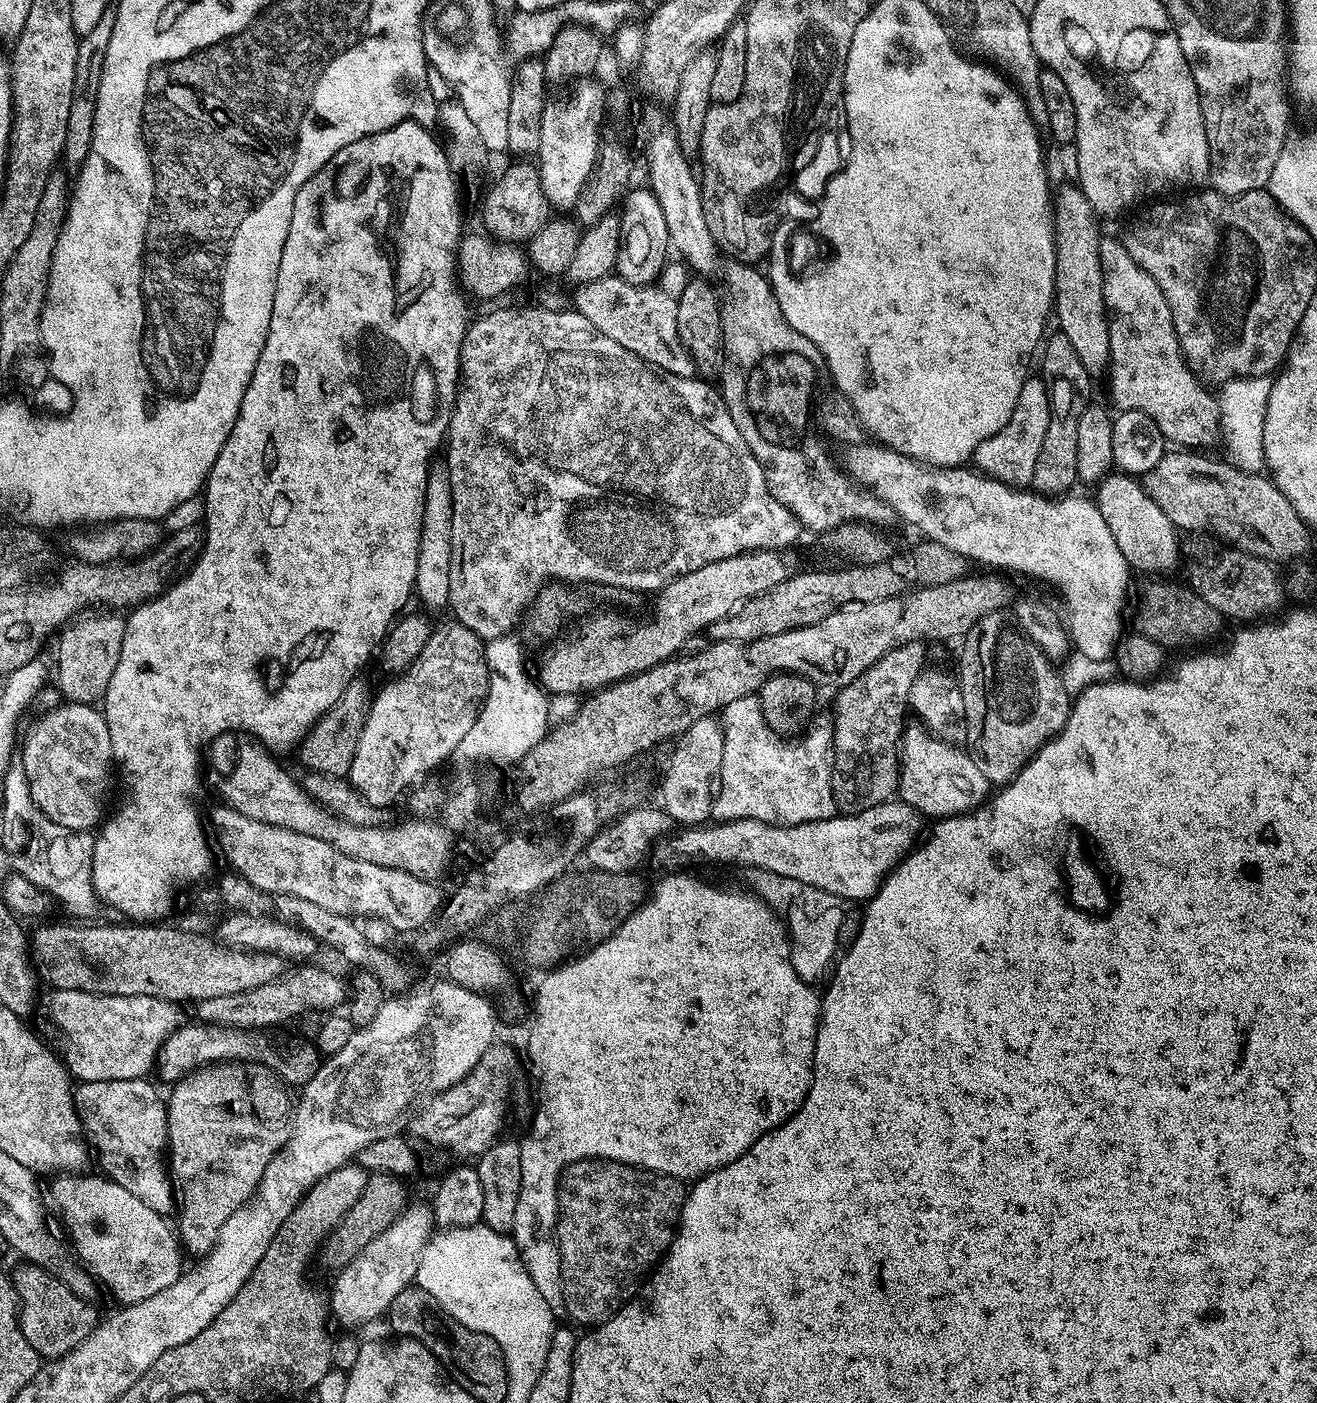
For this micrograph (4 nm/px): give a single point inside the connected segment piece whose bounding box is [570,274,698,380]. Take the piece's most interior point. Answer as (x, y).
(642, 317)

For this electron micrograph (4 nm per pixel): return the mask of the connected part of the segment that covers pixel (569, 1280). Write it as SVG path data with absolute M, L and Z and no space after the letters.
M584 1160L564 1170L560 1184L560 1211L556 1222L556 1242L560 1245L560 1265L562 1266L562 1282L564 1283L564 1312L572 1315L584 1326L605 1324L618 1310L630 1300L636 1299L643 1289L650 1273L664 1259L664 1253L676 1238L680 1223L680 1211L684 1209L686 1188L681 1181L672 1176L660 1176L656 1172L646 1172L639 1168L631 1168L629 1164L616 1164L613 1160Z

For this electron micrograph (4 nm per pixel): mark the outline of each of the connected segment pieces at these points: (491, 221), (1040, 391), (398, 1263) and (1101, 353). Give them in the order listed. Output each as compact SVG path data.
M516 162L512 164L492 184L492 189L484 198L484 224L487 235L511 243L523 245L533 240L546 226L554 209L548 203L540 181L540 169L532 162Z
M1040 374L1029 375L1026 382L1022 382L1022 394L1018 394L1018 406L1014 406L1014 414L1010 414L1010 422L994 434L994 438L986 438L978 450L974 450L971 463L985 476L1008 484L1012 488L1027 489L1034 478L1034 465L1038 462L1038 453L1042 450L1042 438L1046 438L1046 429L1050 426L1050 398L1045 377Z
M416 1206L405 1209L403 1214L397 1218L382 1235L373 1240L367 1241L364 1248L355 1253L352 1259L335 1275L336 1282L332 1286L332 1312L336 1320L344 1328L360 1328L371 1320L376 1320L385 1315L388 1307L415 1281L418 1272L418 1265L421 1262L422 1250L428 1244L428 1239L434 1230L432 1211L427 1206Z
M1079 187L1059 197L1054 206L1056 218L1056 299L1054 320L1058 331L1066 334L1070 346L1077 352L1089 378L1097 378L1109 371L1110 330L1108 329L1108 307L1104 301L1102 286L1102 262L1100 241L1102 233L1096 223L1098 217L1090 202L1080 193Z

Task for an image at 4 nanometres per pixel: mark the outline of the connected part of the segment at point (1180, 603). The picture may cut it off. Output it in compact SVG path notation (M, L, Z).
M1172 578L1145 579L1148 581L1140 588L1131 627L1165 650L1210 639L1222 623L1220 612L1214 610L1214 606L1206 606L1206 602L1202 602L1202 598L1198 598L1198 594L1194 594L1194 590L1187 583L1175 584L1168 579Z

